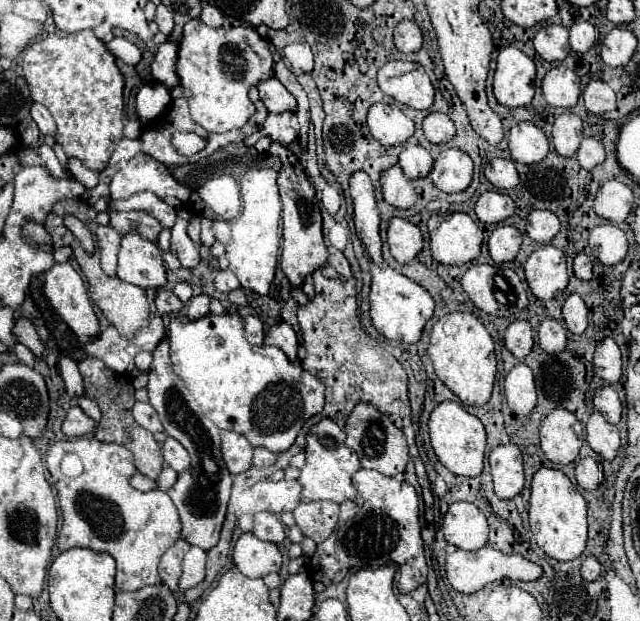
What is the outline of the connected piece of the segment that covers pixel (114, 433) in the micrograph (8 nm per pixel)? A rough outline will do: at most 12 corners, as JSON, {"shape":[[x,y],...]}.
{"shape":[[84,358],[86,396],[102,420],[94,436],[134,454],[156,480],[164,458],[152,432],[132,418],[130,376]]}

